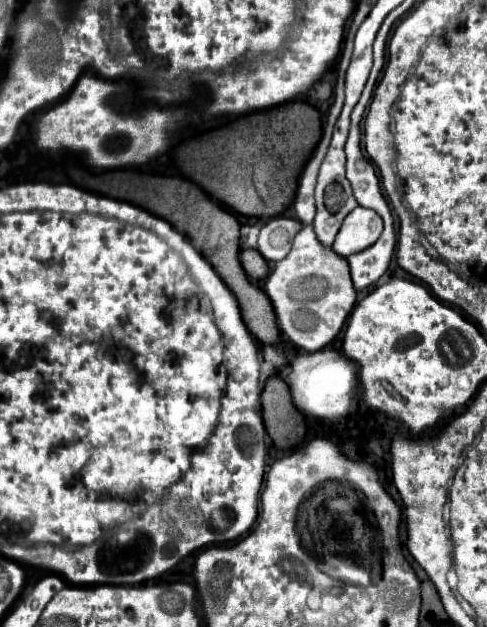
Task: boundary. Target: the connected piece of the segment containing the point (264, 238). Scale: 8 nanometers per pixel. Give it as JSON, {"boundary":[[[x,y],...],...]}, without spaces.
{"boundary":[[[273,218],[271,222],[267,222],[261,232],[259,232],[259,246],[257,250],[261,252],[261,256],[269,262],[279,262],[281,258],[285,258],[291,250],[291,242],[297,234],[297,230],[301,228],[301,222],[297,220],[289,220],[289,218]]]}

